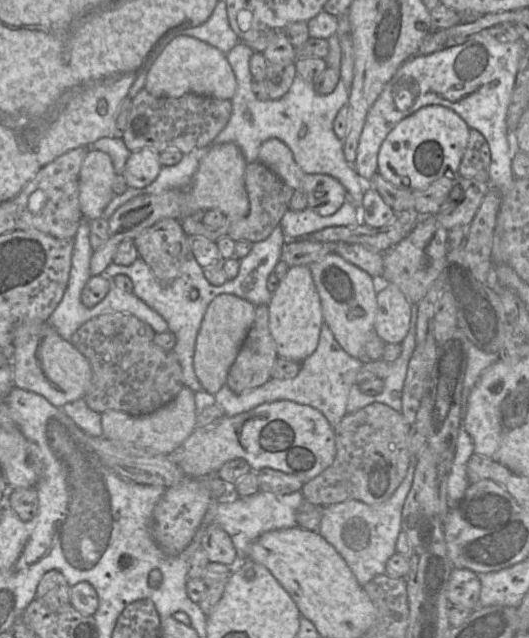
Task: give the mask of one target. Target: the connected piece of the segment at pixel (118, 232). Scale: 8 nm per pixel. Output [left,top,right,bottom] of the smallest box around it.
[90,143,249,276]

